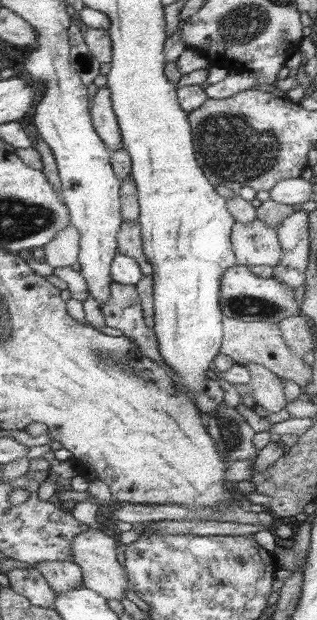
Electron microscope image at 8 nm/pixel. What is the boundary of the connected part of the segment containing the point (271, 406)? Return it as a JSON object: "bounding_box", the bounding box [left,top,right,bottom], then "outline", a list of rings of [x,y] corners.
{"bounding_box":[248,364,287,413],"outline":[[[248,364],[252,372],[251,386],[255,404],[260,405],[266,413],[280,413],[287,406],[287,393],[284,381],[264,365]]]}

